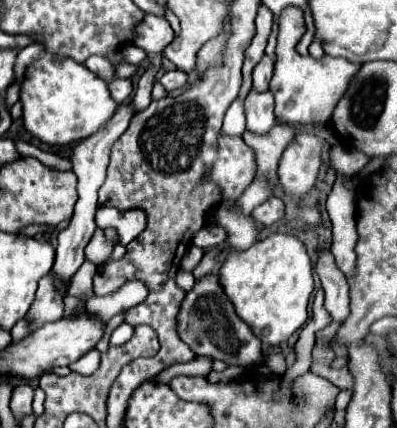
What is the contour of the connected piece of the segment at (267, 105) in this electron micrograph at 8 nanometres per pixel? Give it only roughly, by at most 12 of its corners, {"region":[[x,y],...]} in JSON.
{"region":[[251,89],[245,99],[247,129],[267,133],[275,125],[273,95]]}

